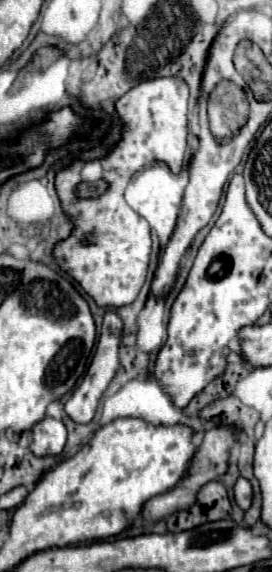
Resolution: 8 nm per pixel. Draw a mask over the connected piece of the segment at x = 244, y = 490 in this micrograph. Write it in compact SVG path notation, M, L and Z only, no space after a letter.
M238 478L236 486L234 486L234 498L238 502L238 506L242 510L248 510L250 504L252 504L252 484L246 480L246 478Z

